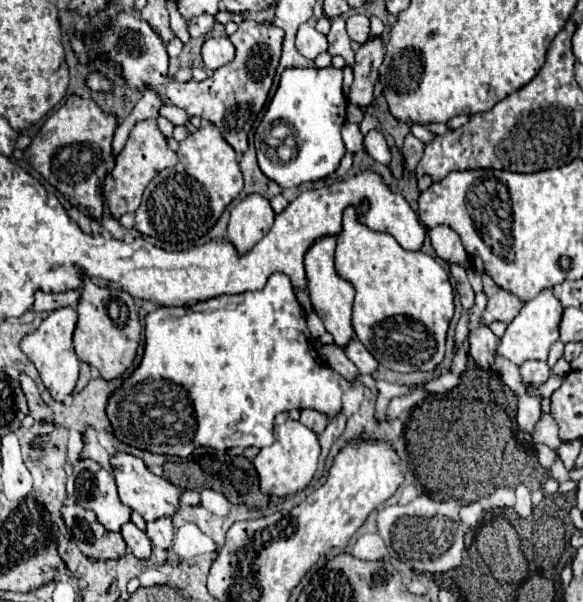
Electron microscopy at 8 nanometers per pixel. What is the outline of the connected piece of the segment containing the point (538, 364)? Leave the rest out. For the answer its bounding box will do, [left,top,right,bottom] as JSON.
[519,360,550,386]

